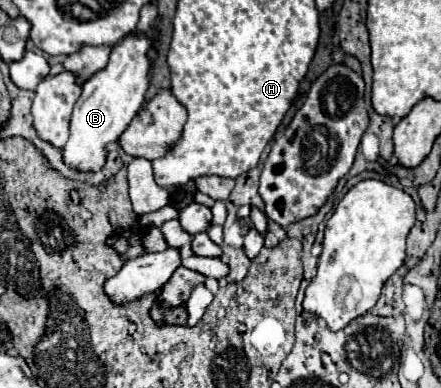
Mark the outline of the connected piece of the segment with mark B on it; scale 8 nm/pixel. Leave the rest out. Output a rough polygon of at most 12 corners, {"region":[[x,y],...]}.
{"region":[[129,33],[83,83],[63,147],[79,171],[103,167],[145,101],[159,51]]}

